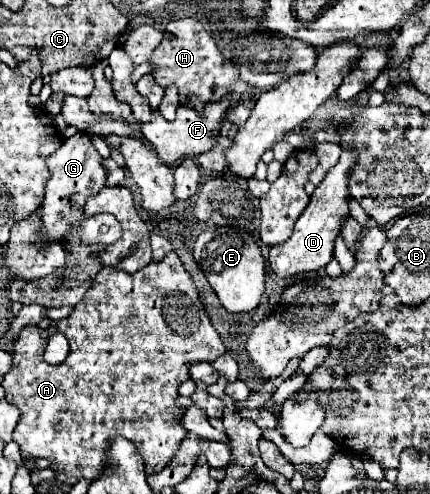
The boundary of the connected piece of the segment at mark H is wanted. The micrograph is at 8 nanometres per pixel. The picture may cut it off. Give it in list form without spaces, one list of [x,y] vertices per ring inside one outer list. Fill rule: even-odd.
[[[196,18],[172,20],[162,42],[152,52],[150,64],[154,66],[152,74],[162,88],[176,84],[178,90],[188,96],[186,100],[190,106],[196,108],[202,108],[208,100],[220,100],[224,94],[232,92],[232,84],[238,80],[238,68],[220,54],[210,32],[206,32]]]

